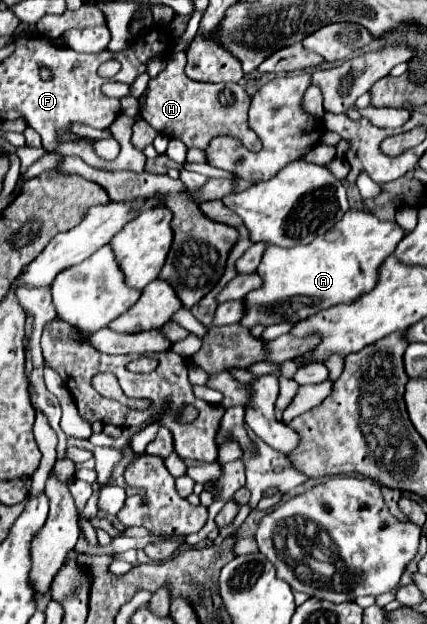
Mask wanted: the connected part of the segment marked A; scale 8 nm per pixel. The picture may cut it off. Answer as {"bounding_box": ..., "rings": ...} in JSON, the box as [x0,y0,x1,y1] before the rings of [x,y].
{"bounding_box":[240,209,404,329],"rings":[[[350,209],[338,223],[328,233],[314,239],[308,245],[298,245],[294,249],[282,249],[270,245],[262,261],[258,265],[258,275],[262,277],[262,287],[256,291],[250,291],[244,297],[244,319],[240,319],[240,325],[246,329],[252,329],[256,325],[274,325],[274,323],[296,323],[300,319],[306,319],[330,305],[338,303],[352,303],[364,293],[368,293],[376,281],[378,281],[378,267],[380,263],[392,255],[400,239],[404,237],[404,231],[400,229],[398,223],[388,223],[388,221],[378,221],[372,213]]]}

